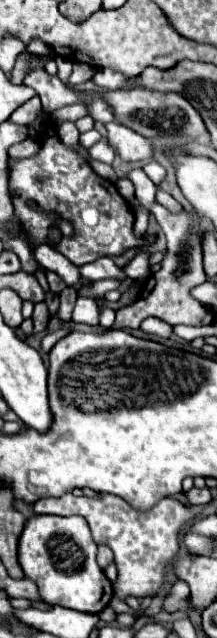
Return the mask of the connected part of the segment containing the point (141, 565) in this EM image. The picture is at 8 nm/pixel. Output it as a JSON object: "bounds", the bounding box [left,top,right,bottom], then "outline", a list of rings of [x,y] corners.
{"bounds":[34,492,192,600],"outline":[[[70,492],[54,498],[40,498],[34,504],[36,514],[58,514],[72,516],[80,514],[86,518],[92,538],[96,544],[106,544],[114,552],[114,562],[118,568],[116,596],[124,600],[126,596],[136,598],[154,598],[166,584],[166,568],[178,558],[180,530],[188,520],[192,520],[192,512],[176,498],[164,498],[158,506],[148,512],[138,512],[128,506],[120,496],[114,494],[98,494],[98,496],[74,496]]]}

